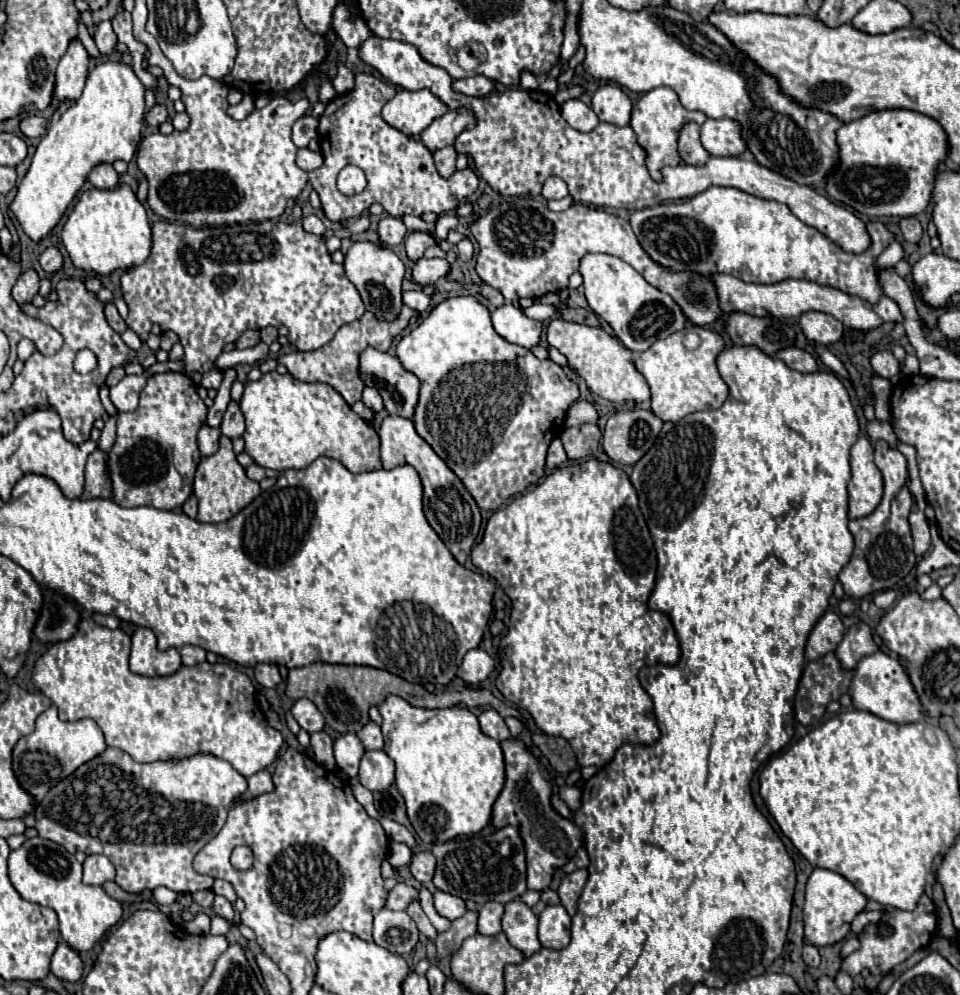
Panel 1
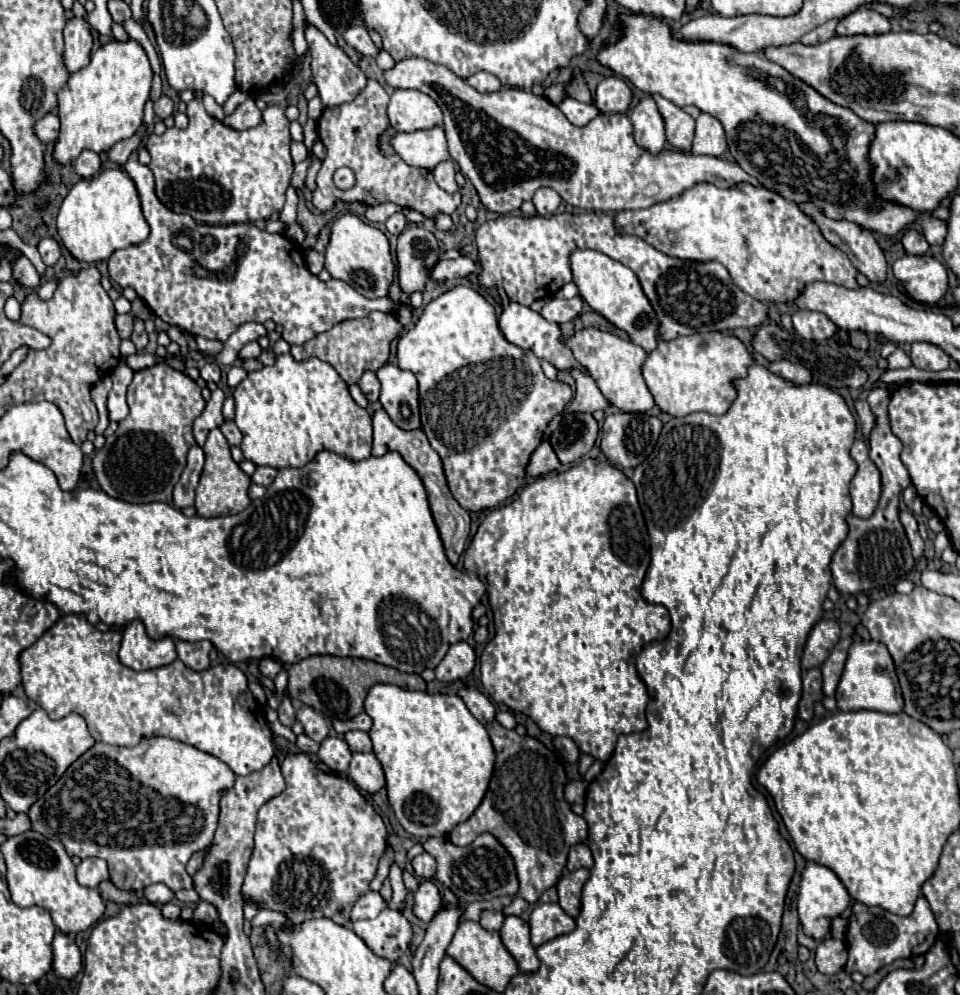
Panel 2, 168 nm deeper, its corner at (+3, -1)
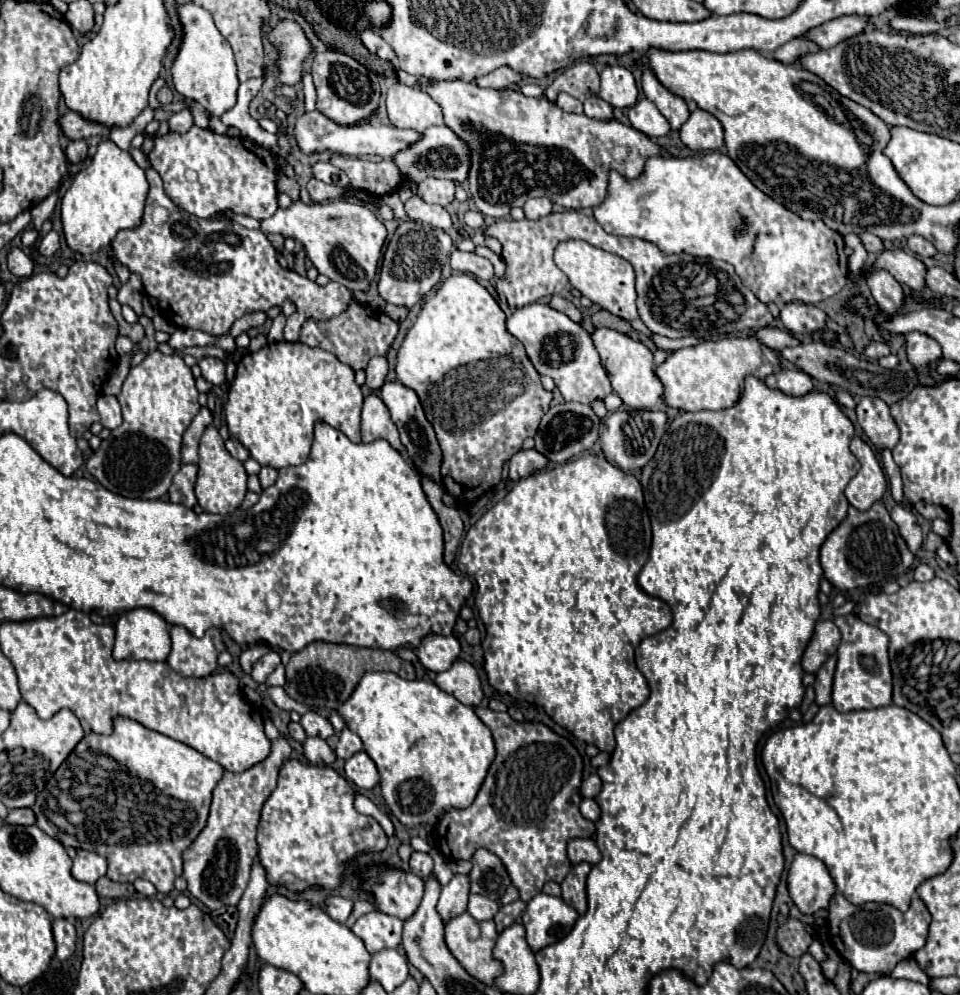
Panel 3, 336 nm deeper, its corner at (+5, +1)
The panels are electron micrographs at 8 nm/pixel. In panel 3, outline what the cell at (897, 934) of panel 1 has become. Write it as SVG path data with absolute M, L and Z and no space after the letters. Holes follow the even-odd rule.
M835 893L827 911L833 949L857 971L879 973L881 977L889 977L899 961L909 959L917 949L925 945L927 929L931 923L931 915L917 895L913 897L911 907L903 913L885 903L867 903L857 907L849 903L841 893Z

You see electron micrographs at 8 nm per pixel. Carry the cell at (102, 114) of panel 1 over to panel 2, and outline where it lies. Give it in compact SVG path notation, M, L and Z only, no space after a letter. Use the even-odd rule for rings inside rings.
M111 41L91 55L91 63L73 73L59 91L61 131L55 141L53 159L71 165L85 149L107 153L115 143L129 139L143 123L143 105L151 91L151 65L139 43Z

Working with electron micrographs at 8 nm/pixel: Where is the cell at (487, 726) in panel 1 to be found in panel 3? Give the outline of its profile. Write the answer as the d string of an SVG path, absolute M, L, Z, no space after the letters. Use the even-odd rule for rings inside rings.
M457 659L451 665L451 669L437 673L435 685L445 693L453 695L455 699L459 699L463 705L477 705L483 699L481 679L477 675L477 669L463 659Z

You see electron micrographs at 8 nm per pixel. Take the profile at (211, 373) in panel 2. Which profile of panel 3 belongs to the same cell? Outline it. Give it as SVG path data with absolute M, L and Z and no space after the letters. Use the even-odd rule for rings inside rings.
M203 357L199 361L203 377L213 383L213 385L223 385L225 383L225 363L217 357Z

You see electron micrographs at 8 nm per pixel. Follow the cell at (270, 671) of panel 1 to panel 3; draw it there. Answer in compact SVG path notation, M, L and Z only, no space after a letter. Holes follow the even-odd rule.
M269 651L267 655L263 655L257 663L253 663L253 669L251 669L251 677L253 681L257 683L265 683L265 679L269 677L269 673L281 663L281 657L277 651Z

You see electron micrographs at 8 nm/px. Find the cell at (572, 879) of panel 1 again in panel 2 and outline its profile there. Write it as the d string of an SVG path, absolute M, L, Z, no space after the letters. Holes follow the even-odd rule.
M577 869L577 871L565 873L557 883L559 905L571 917L577 917L581 911L581 889L587 879L589 879L589 869Z

